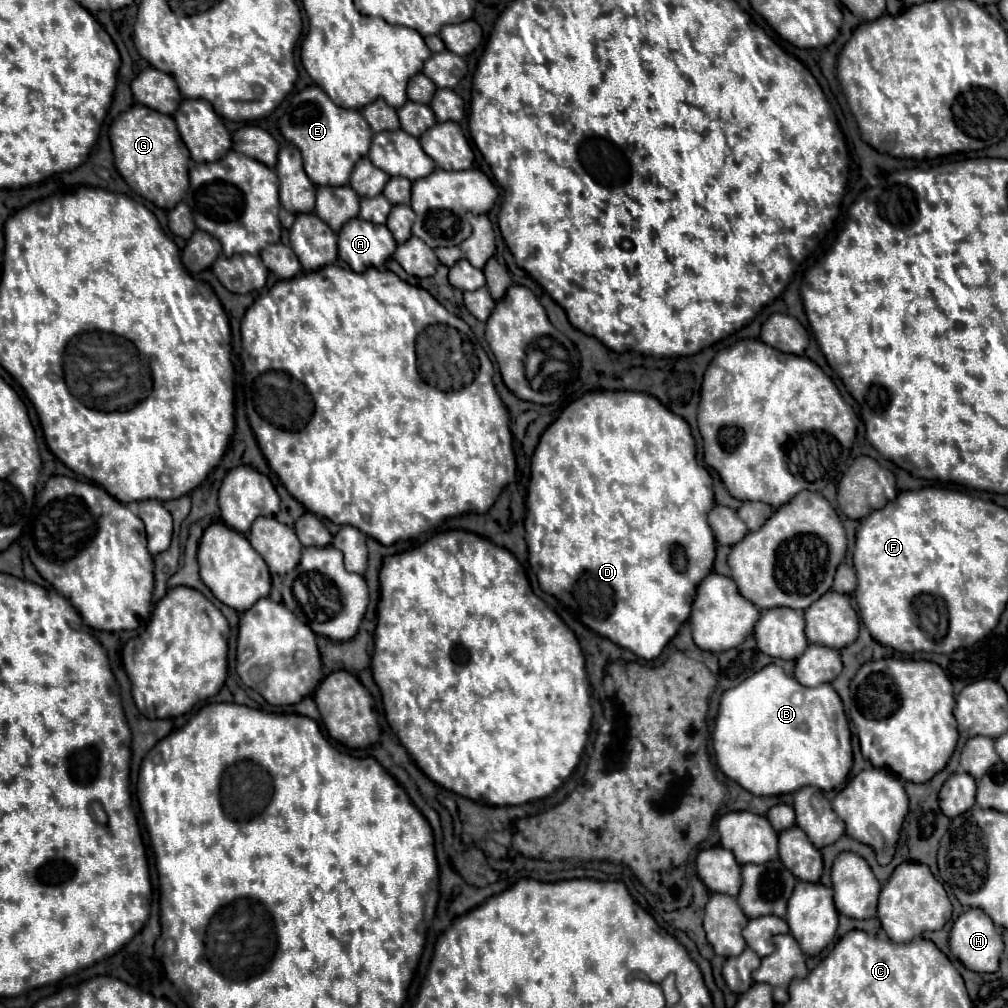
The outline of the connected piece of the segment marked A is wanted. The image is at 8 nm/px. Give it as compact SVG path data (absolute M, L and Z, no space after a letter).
M352 218L338 234L338 256L354 270L380 268L394 254L396 240L386 226Z

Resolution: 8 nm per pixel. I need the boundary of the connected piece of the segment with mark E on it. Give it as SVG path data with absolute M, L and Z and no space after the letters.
M308 86L292 98L290 110L280 118L280 132L288 142L298 146L304 158L304 170L316 186L342 186L342 182L350 182L350 170L354 168L354 162L358 162L358 158L364 158L368 154L374 134L362 112L336 106L318 86Z

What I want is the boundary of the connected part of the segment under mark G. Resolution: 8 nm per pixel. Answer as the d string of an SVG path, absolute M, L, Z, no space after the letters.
M134 104L130 110L118 116L108 134L114 152L114 164L126 184L146 200L154 202L158 208L172 210L190 186L190 152L178 134L174 118L142 104Z

